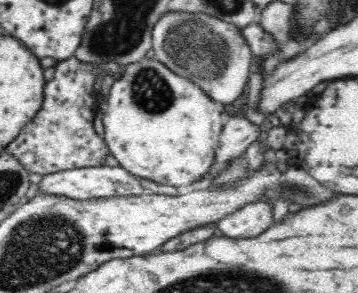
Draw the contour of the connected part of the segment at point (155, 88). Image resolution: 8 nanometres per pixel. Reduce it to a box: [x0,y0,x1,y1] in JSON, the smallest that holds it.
[104,57,225,187]

